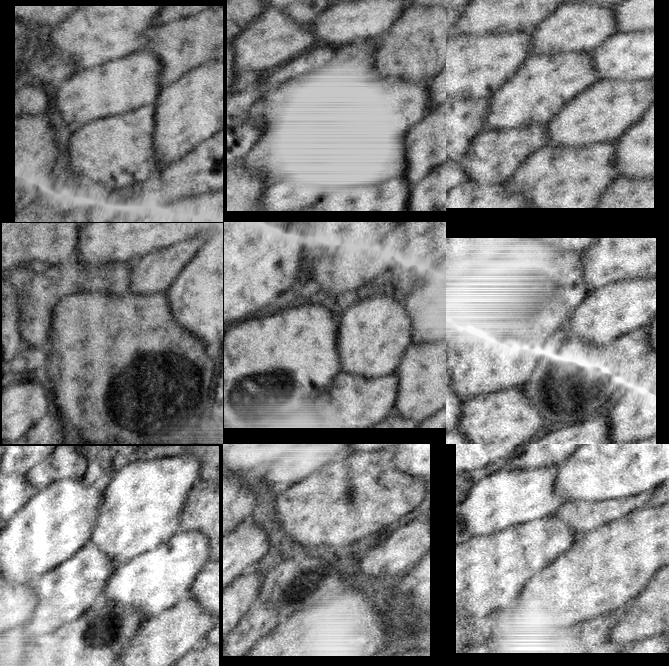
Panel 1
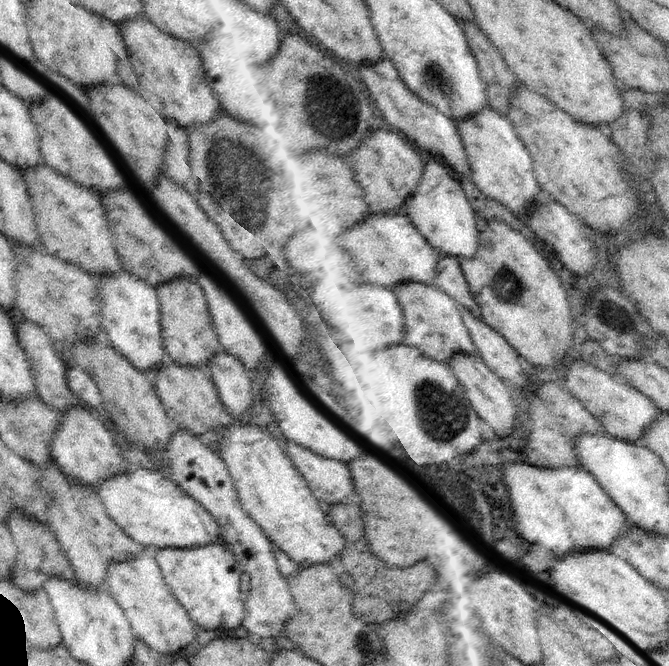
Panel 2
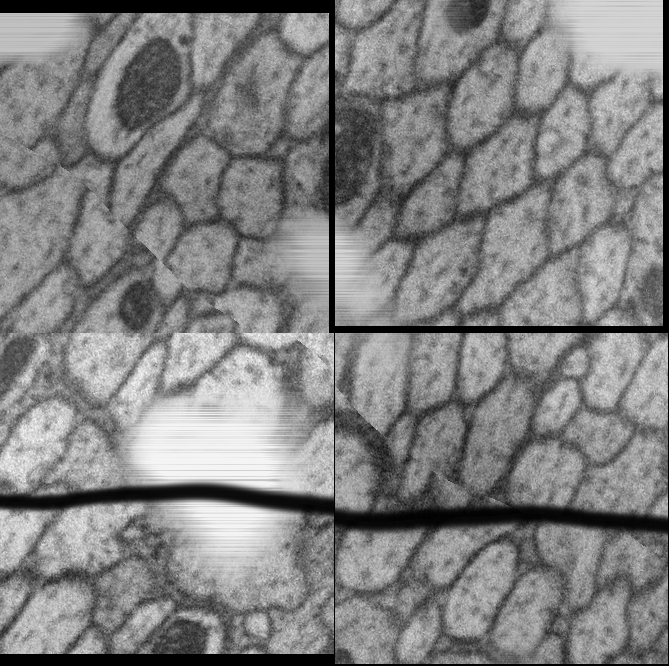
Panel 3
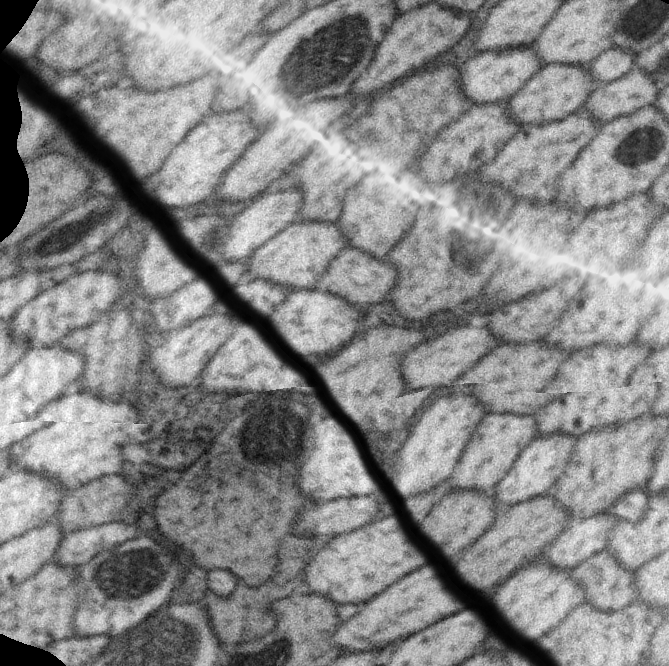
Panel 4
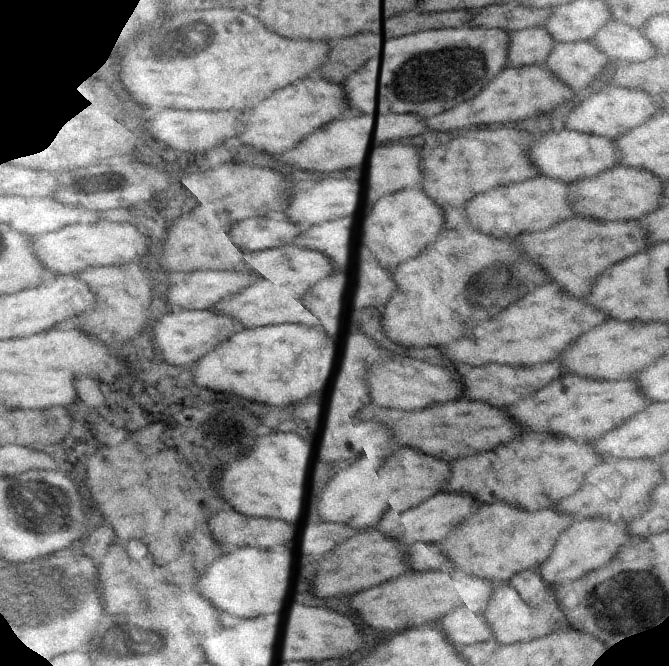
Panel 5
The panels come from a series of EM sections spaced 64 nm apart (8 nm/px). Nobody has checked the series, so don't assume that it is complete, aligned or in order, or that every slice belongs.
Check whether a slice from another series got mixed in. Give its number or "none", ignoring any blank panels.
none

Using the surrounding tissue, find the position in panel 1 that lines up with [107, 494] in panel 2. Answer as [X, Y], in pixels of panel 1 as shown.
[215, 75]

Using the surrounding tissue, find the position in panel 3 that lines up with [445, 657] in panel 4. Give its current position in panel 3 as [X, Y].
[486, 604]

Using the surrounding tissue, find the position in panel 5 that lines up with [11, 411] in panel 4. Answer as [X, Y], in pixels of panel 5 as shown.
[27, 320]

